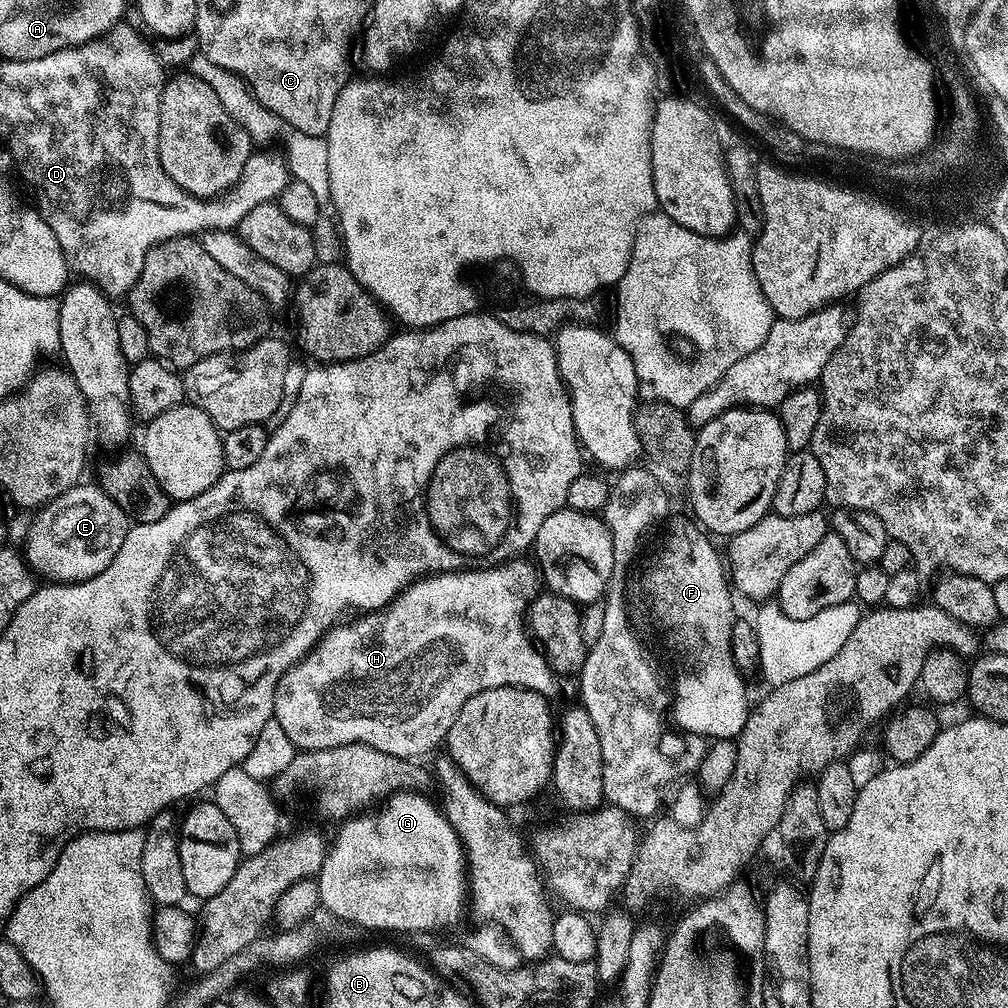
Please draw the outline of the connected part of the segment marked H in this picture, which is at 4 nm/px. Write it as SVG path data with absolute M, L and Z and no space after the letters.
M524 558L509 560L507 564L499 564L494 568L430 574L405 588L387 608L361 615L354 624L344 626L342 624L324 636L320 643L278 682L274 694L273 717L278 722L278 726L286 730L290 742L294 742L300 750L317 752L327 748L337 748L343 744L365 744L374 750L394 754L403 760L412 760L417 758L416 756L426 755L427 752L435 753L437 751L435 748L439 744L441 747L447 741L450 726L454 726L454 718L458 718L462 706L466 706L466 702L470 702L474 694L482 694L482 690L525 688L534 690L546 698L552 698L555 694L558 677L543 653L530 641L526 633L526 611L536 595L538 595L538 568L535 563L527 564Z

